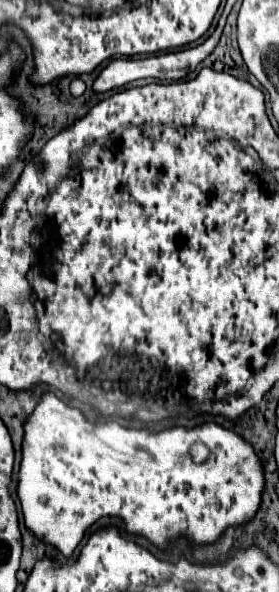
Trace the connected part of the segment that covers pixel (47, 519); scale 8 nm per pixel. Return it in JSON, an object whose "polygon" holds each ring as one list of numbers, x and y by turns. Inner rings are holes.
{"polygon":[[47,392,31,420,25,422,17,496,23,506,25,524,43,542,53,544,69,556,81,542,85,530,101,516,119,516,127,532,145,534,157,548,171,548,177,536,187,536,193,544,211,544,227,526,241,526,257,514,263,484,263,466,253,446,215,422,193,430,181,426,163,432,129,430,117,422,99,424,97,420,85,420,79,410,67,410,67,404,63,404,53,392],[195,442,203,442,209,448,209,458,201,464,195,464,189,453]]}

